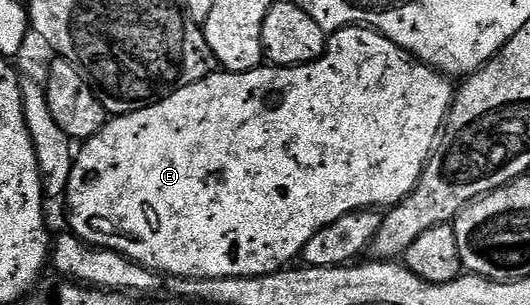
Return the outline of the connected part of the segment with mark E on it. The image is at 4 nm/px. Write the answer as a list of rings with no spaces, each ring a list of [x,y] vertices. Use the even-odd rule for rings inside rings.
[[[348,25],[345,29],[335,30],[327,38],[327,49],[322,57],[319,57],[316,61],[311,61],[307,65],[260,67],[250,69],[244,73],[229,73],[226,71],[210,73],[205,79],[201,79],[184,89],[177,90],[173,95],[169,95],[164,101],[159,101],[155,105],[138,109],[132,113],[112,116],[107,124],[103,126],[102,131],[82,142],[81,148],[74,154],[74,165],[65,194],[67,213],[71,216],[70,232],[79,237],[83,241],[83,244],[88,247],[112,249],[118,253],[124,253],[129,260],[136,261],[138,265],[144,265],[147,269],[154,269],[156,273],[166,275],[168,278],[208,277],[209,279],[217,279],[218,277],[264,277],[270,273],[278,273],[279,270],[288,268],[294,262],[291,261],[294,257],[296,260],[302,254],[305,243],[309,243],[309,239],[313,239],[313,235],[317,235],[317,231],[321,231],[321,227],[325,227],[329,223],[337,223],[337,219],[341,219],[341,215],[355,213],[359,209],[374,209],[379,211],[384,207],[400,205],[415,190],[417,183],[423,180],[423,169],[426,167],[428,161],[431,160],[431,155],[435,152],[441,140],[443,126],[447,123],[447,115],[453,108],[457,89],[456,86],[453,87],[451,85],[454,85],[452,78],[440,73],[432,65],[426,65],[423,61],[417,60],[411,52],[401,48],[397,43],[390,41],[384,33],[378,33],[375,29],[360,27],[358,25]]]

